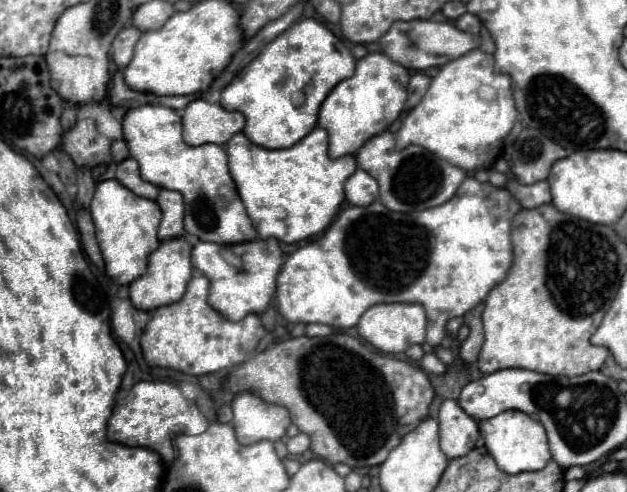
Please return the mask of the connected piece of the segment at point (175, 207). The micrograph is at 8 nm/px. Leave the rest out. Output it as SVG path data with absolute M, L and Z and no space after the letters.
M161 189L157 203L163 211L163 219L161 219L161 225L159 225L159 239L165 241L165 239L185 235L185 229L183 229L183 217L185 217L183 195L179 191Z

